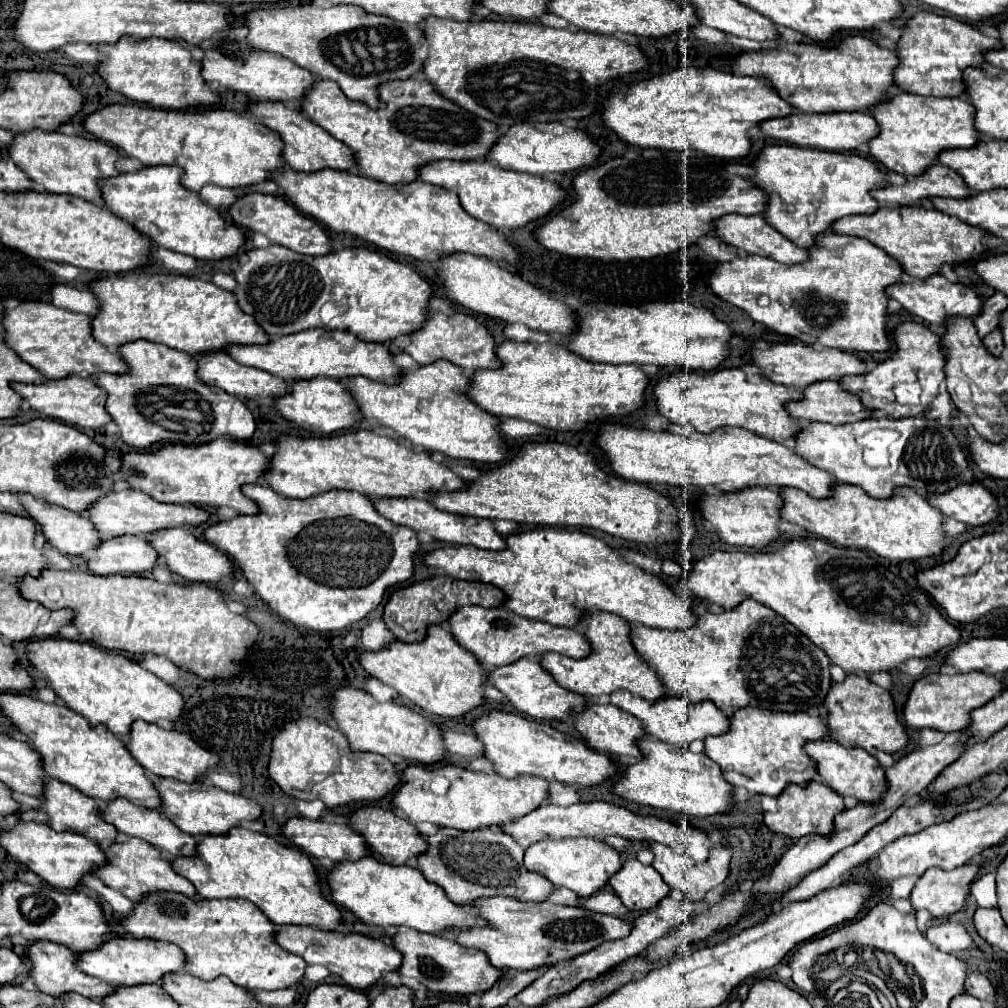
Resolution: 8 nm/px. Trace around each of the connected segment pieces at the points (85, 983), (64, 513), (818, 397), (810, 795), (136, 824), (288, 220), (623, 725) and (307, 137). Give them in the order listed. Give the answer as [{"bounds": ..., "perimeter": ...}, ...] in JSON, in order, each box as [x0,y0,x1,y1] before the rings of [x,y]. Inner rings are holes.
[{"bounds":[28,942,114,1002],"perimeter":[[[36,942],[28,948],[28,956],[32,960],[32,978],[36,980],[40,992],[44,994],[54,994],[58,998],[58,994],[68,994],[68,992],[76,992],[82,994],[86,998],[96,998],[102,1002],[102,998],[114,994],[114,986],[110,986],[108,982],[102,982],[100,978],[88,976],[84,972],[80,972],[76,968],[76,958],[78,952],[62,946],[62,944],[54,944],[54,942]]]},{"bounds":[16,494,102,556],"perimeter":[[[16,494],[16,496],[24,504],[28,514],[32,516],[32,520],[42,526],[42,532],[48,538],[48,542],[54,548],[58,548],[64,556],[86,556],[88,552],[92,552],[94,548],[98,548],[102,544],[102,538],[100,538],[98,530],[94,530],[94,524],[90,522],[90,518],[86,514],[76,514],[72,510],[48,504],[46,500],[34,498],[30,494]]]},{"bounds":[786,380,876,424],"perimeter":[[[836,380],[810,384],[804,390],[804,400],[786,404],[786,410],[796,420],[828,424],[850,424],[874,418],[876,414],[876,410],[862,404],[858,394],[850,394]]]},{"bounds":[764,782,844,840],"perimeter":[[[812,782],[806,788],[800,788],[796,784],[790,784],[780,796],[778,796],[778,810],[766,812],[764,814],[764,822],[772,832],[784,834],[792,840],[798,840],[802,836],[808,834],[818,834],[818,836],[830,836],[834,832],[834,816],[838,812],[842,812],[844,806],[844,798],[840,794],[836,794],[834,790],[830,790],[830,786],[820,784],[820,782]]]},{"bounds":[102,798,196,856],"perimeter":[[[118,798],[114,802],[108,802],[102,810],[102,816],[106,818],[106,822],[114,824],[122,834],[126,836],[134,836],[134,838],[142,838],[148,844],[156,846],[158,850],[162,850],[164,854],[170,856],[196,856],[196,838],[178,830],[178,826],[174,826],[174,822],[170,822],[168,818],[164,818],[158,810],[148,810],[148,808],[140,808],[136,804],[132,804],[130,800]]]},{"bounds":[226,194,332,256],"perimeter":[[[248,194],[244,198],[238,198],[230,210],[226,212],[232,222],[236,222],[242,228],[248,228],[250,232],[262,232],[266,234],[272,242],[282,244],[284,248],[290,248],[298,254],[308,254],[308,256],[324,256],[332,252],[330,246],[330,236],[318,224],[314,218],[302,214],[292,202],[288,202],[282,196],[270,196],[270,194]]]},{"bounds":[572,704,646,758],"perimeter":[[[592,704],[588,706],[584,712],[580,712],[578,716],[572,718],[574,726],[578,728],[578,732],[586,738],[588,746],[598,750],[598,752],[608,752],[608,754],[620,754],[620,756],[632,756],[632,758],[642,758],[642,752],[638,748],[636,742],[640,742],[642,738],[646,738],[646,730],[644,724],[636,718],[630,716],[628,712],[620,710],[614,704]]]},{"bounds":[250,102,356,174],"perimeter":[[[256,102],[250,106],[250,114],[260,118],[262,124],[268,126],[270,130],[280,134],[280,138],[284,142],[282,156],[284,156],[284,162],[292,170],[310,174],[310,172],[318,172],[324,168],[334,168],[340,172],[350,172],[356,168],[354,152],[348,146],[344,146],[342,142],[338,142],[336,138],[332,138],[328,132],[324,132],[324,128],[320,128],[312,120],[306,120],[306,116],[302,112],[298,112],[296,108],[290,108],[282,102]]]}]

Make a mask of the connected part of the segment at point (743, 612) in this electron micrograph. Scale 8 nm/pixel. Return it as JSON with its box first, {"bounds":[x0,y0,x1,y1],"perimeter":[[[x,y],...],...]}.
{"bounds":[632,600,832,712],"perimeter":[[[744,600],[734,610],[724,610],[720,614],[706,612],[698,616],[696,626],[690,630],[672,632],[638,624],[634,624],[632,630],[634,648],[638,648],[638,654],[658,672],[670,694],[684,696],[690,702],[710,700],[720,710],[726,710],[728,706],[736,710],[754,706],[780,712],[806,712],[814,706],[820,706],[832,686],[828,656],[818,646],[814,646],[796,626],[786,622],[772,608],[758,604],[756,600]]]}

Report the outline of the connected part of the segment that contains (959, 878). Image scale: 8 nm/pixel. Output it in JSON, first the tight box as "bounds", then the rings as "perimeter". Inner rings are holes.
{"bounds":[910,864,978,918],"perimeter":[[[978,864],[958,866],[950,872],[930,868],[916,882],[910,902],[914,910],[928,910],[934,918],[948,918],[958,912],[968,896],[968,890],[978,874]]]}

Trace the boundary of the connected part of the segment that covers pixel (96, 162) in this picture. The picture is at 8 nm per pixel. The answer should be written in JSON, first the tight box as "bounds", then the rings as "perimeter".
{"bounds":[10,130,120,204],"perimeter":[[[30,130],[26,134],[16,134],[10,146],[10,158],[16,166],[20,166],[34,182],[42,184],[50,194],[70,194],[84,198],[94,204],[102,204],[100,180],[112,178],[120,174],[116,168],[116,160],[120,158],[118,150],[100,140],[74,138],[62,132],[44,132]]]}

